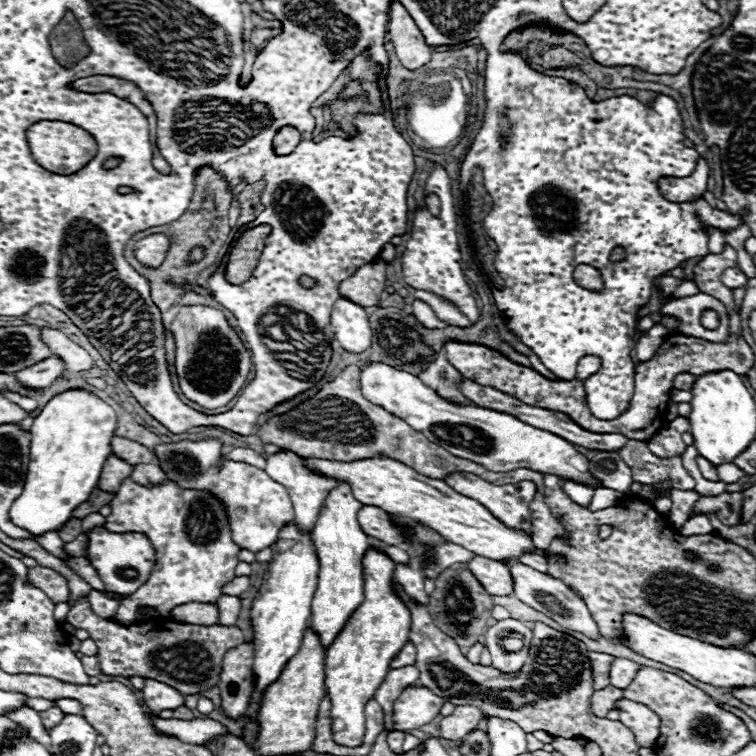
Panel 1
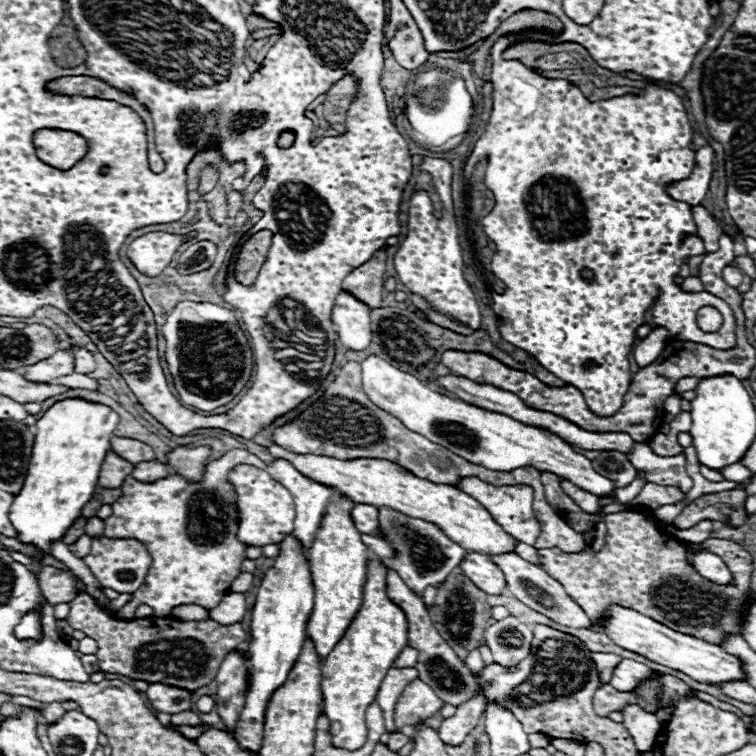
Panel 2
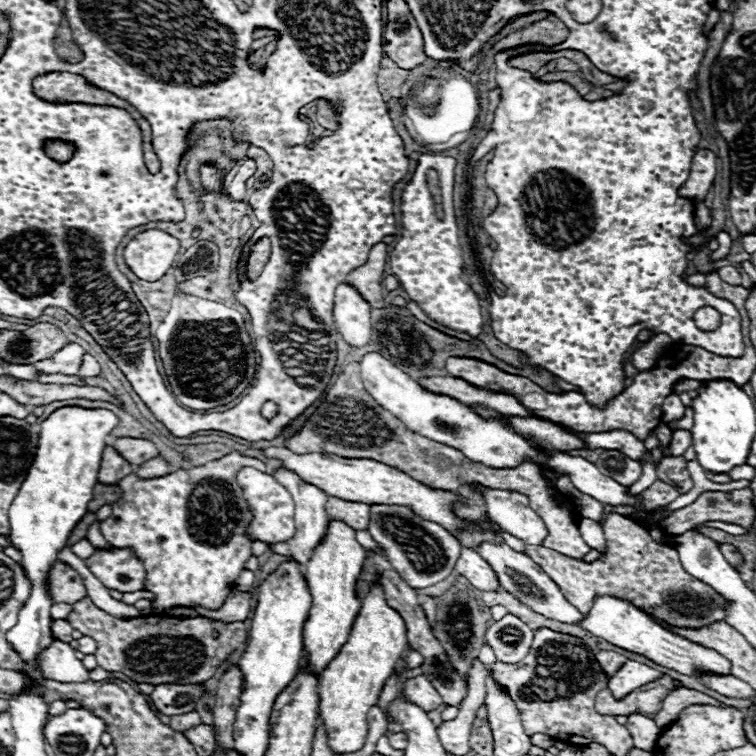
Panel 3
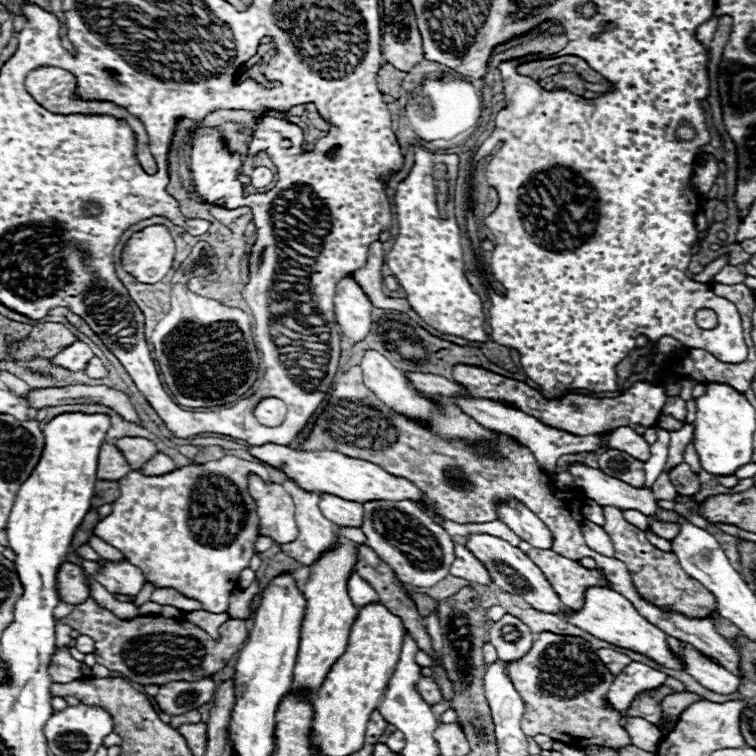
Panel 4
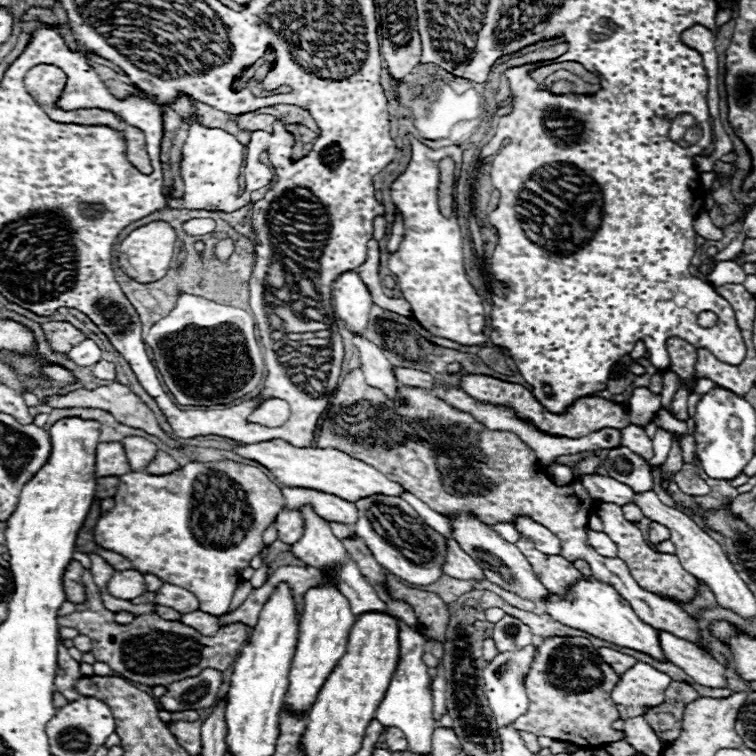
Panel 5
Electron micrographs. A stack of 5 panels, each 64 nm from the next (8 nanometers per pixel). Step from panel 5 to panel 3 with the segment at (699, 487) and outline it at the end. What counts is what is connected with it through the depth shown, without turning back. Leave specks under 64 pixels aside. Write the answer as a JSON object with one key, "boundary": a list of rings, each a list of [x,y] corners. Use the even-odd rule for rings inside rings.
{"boundary":[[[666,456],[662,458],[658,468],[656,468],[656,474],[658,474],[658,480],[676,486],[680,494],[688,492],[694,486],[694,482],[692,482],[692,478],[690,478],[690,474],[686,470],[684,456],[678,456],[678,458]]]}

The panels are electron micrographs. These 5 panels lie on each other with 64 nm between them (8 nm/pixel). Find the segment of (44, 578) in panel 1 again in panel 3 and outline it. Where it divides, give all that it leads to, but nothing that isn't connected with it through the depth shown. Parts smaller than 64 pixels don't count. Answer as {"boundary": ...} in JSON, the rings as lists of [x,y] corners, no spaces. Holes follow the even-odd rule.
{"boundary":[[[56,562],[56,566],[52,566],[48,574],[48,592],[52,602],[66,602],[66,604],[74,604],[76,600],[82,600],[86,596],[86,588],[76,570],[60,562]]]}

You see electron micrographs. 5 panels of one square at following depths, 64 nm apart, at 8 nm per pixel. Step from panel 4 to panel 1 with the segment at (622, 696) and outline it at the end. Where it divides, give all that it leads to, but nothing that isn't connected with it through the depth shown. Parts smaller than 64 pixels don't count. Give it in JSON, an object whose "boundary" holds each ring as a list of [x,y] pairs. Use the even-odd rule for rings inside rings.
{"boundary":[[[614,658],[612,666],[610,666],[610,684],[616,686],[616,688],[622,688],[628,686],[636,674],[640,666],[632,660],[626,660],[626,658]]]}

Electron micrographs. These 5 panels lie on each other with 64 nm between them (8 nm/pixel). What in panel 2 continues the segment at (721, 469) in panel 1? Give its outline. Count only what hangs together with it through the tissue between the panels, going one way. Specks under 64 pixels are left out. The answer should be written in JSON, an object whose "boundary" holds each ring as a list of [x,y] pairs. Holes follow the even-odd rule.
{"boundary":[[[730,464],[726,468],[720,470],[720,474],[726,478],[726,480],[732,480],[732,482],[744,482],[752,476],[752,472],[740,464]]]}

